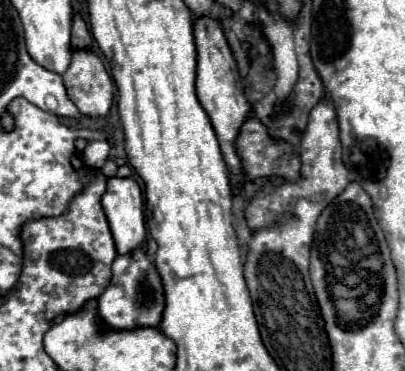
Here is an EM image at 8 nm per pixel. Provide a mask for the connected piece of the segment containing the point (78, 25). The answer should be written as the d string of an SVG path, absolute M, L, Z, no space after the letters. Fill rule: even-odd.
M75 16L75 20L73 20L73 34L71 34L71 46L87 50L87 48L91 48L91 42L93 42L93 38L91 38L83 18Z

